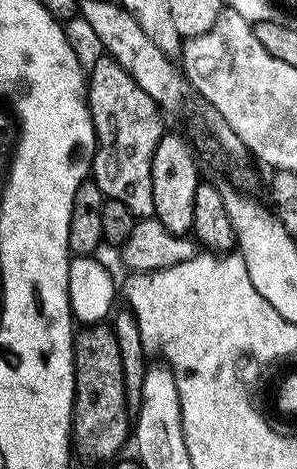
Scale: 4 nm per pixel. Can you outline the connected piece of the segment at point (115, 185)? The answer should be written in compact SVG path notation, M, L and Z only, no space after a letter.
M105 56L88 74L88 97L98 149L94 151L92 181L111 202L124 204L135 219L154 218L156 200L152 200L152 160L160 140L168 133L162 123L164 111L144 92L117 60Z

